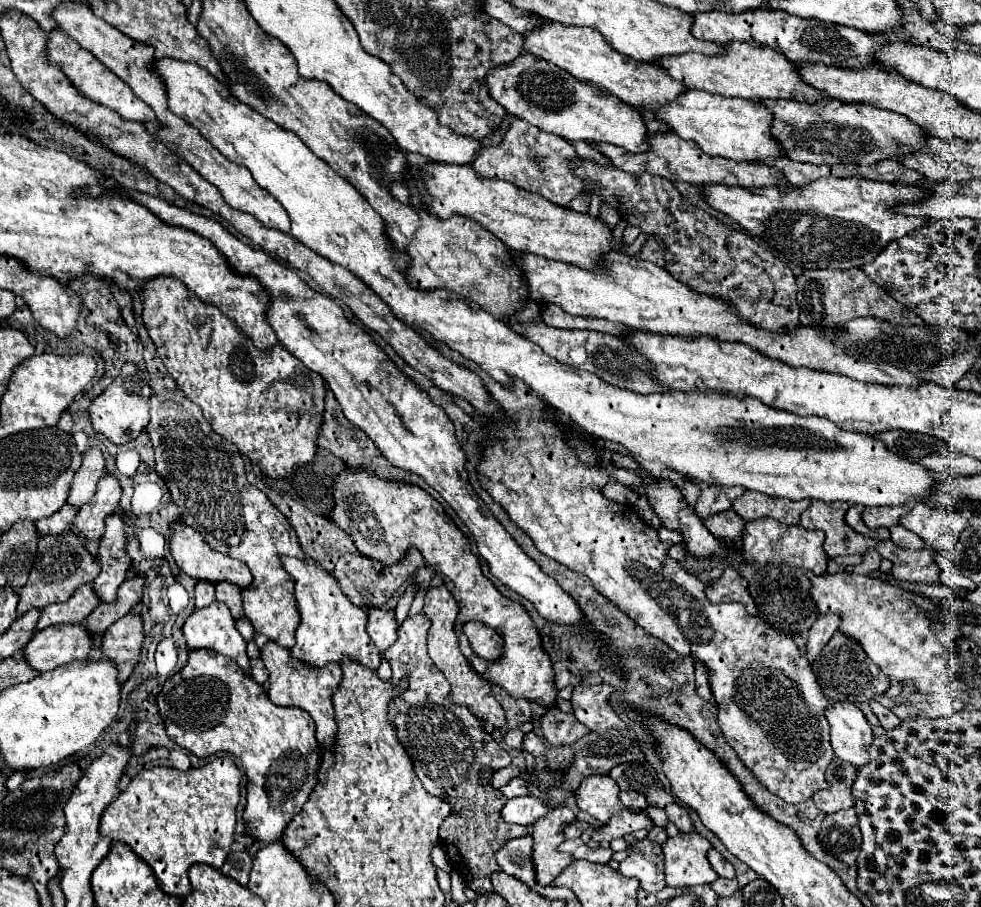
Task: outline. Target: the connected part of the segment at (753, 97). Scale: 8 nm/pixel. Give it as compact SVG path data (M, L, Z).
M730 43L724 49L728 49L724 55L716 55L716 57L704 57L700 53L686 53L680 57L664 57L660 61L660 67L664 67L676 81L682 81L688 89L702 89L714 95L722 95L722 97L740 97L740 99L750 99L750 101L762 101L762 99L794 99L800 103L816 103L822 99L830 99L824 97L824 93L820 93L820 89L812 89L812 85L804 85L804 81L800 81L800 77L796 77L796 69L792 69L792 61L788 61L784 57L784 53L778 53L766 45L756 45L756 43Z

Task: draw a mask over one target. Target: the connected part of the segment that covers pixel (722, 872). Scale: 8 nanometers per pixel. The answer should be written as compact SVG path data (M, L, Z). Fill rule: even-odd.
M710 849L708 851L708 861L710 861L710 865L714 867L714 871L720 875L720 877L734 877L734 867L732 867L732 863L730 861L726 861L716 849Z

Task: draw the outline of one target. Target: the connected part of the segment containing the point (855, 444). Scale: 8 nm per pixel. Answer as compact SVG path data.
M162 59L154 61L154 69L162 75L168 89L168 107L174 115L182 117L188 125L196 127L200 135L212 143L226 159L244 165L250 169L254 181L266 189L282 207L288 211L292 221L290 233L300 239L308 249L320 253L322 257L346 267L358 279L362 279L390 309L392 313L404 321L406 325L430 333L434 339L444 341L452 351L462 353L468 361L480 365L488 375L492 375L498 383L510 387L512 377L522 379L528 387L532 387L544 401L564 413L574 425L578 425L588 435L594 435L602 441L620 443L628 449L636 459L644 461L660 461L666 467L692 477L704 485L722 485L734 487L740 485L744 489L760 491L770 497L784 497L790 501L800 501L804 497L820 499L820 501L846 501L850 505L872 505L872 507L894 507L894 505L910 505L910 503L930 503L928 495L932 493L938 479L912 461L904 461L896 457L892 451L884 449L884 441L874 435L844 431L832 421L816 415L798 417L794 413L786 413L774 407L764 405L752 397L734 397L734 395L718 395L718 393L684 393L684 391L668 391L668 393L634 393L628 389L618 389L604 383L600 377L588 371L580 371L574 367L566 367L558 361L552 361L536 343L528 341L524 335L508 329L506 323L496 321L492 315L482 311L476 303L470 303L462 297L454 299L454 293L448 291L430 291L422 293L408 285L404 269L408 265L408 257L390 249L388 239L384 237L384 221L382 217L368 205L368 201L346 181L326 161L320 161L300 137L294 137L292 131L282 129L272 119L266 119L252 107L244 105L236 97L232 97L230 89L212 77L204 67L190 65L186 61Z

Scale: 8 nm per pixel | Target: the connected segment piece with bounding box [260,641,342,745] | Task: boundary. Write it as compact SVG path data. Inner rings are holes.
M268 641L260 649L260 659L264 661L266 669L270 671L270 683L268 683L268 697L276 705L292 705L308 711L316 723L316 737L322 745L332 745L336 735L336 723L334 723L334 709L332 709L332 693L336 691L342 669L340 665L326 665L324 669L312 669L310 665L304 665L304 661L292 661L290 649L284 649L276 645L274 641Z

